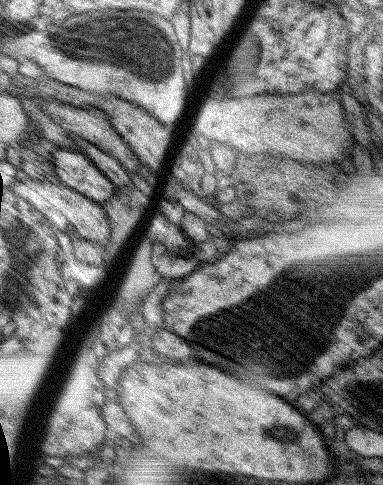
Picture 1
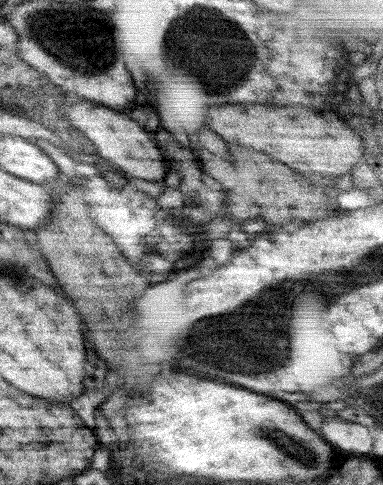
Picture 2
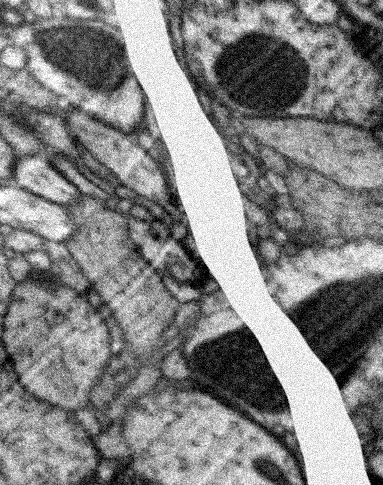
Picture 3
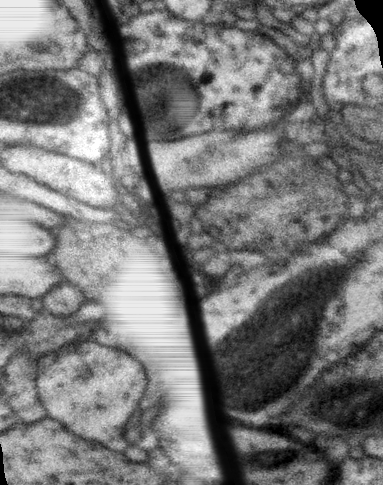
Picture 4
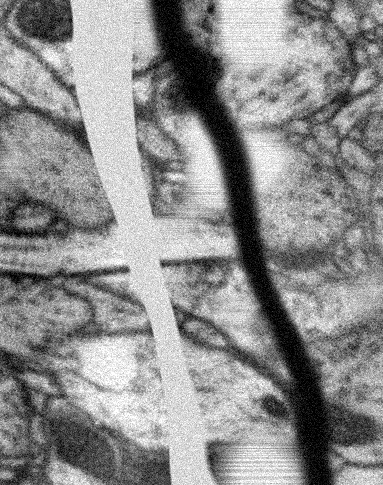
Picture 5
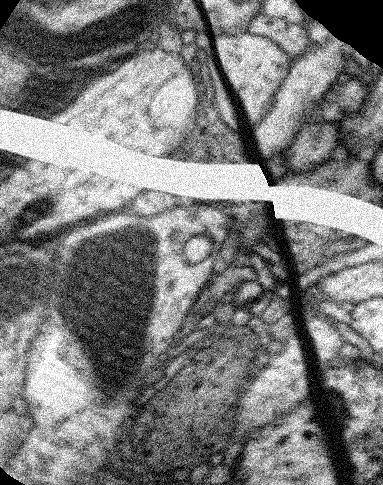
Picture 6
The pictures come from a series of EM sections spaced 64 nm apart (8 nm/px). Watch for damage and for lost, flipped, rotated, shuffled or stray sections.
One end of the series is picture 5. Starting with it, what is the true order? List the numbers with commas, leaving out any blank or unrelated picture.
5, 6, 4, 1, 3, 2

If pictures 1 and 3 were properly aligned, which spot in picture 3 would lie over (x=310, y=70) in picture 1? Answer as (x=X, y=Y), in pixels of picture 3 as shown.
(x=351, y=108)

